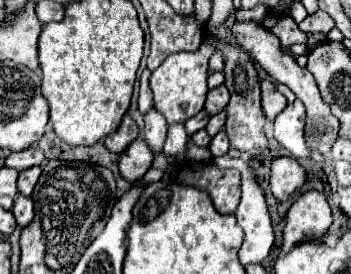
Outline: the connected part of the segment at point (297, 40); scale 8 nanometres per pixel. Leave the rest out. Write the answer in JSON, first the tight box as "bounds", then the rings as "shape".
{"bounds":[272,17,307,48],"shape":[[[284,17],[284,21],[278,21],[272,27],[272,33],[280,39],[283,48],[288,48],[294,44],[307,44],[307,35],[298,29],[292,17]]]}

